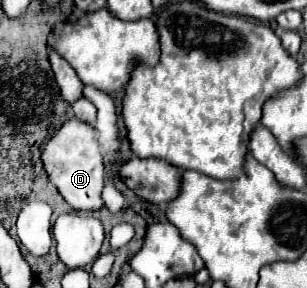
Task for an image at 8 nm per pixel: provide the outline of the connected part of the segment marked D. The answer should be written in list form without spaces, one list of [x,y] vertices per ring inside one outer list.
[[[79,119],[65,121],[55,135],[41,141],[41,161],[49,175],[49,181],[59,189],[61,197],[77,211],[93,211],[103,205],[101,189],[105,185],[103,155],[99,153],[99,143],[95,141],[95,131],[81,123]]]

